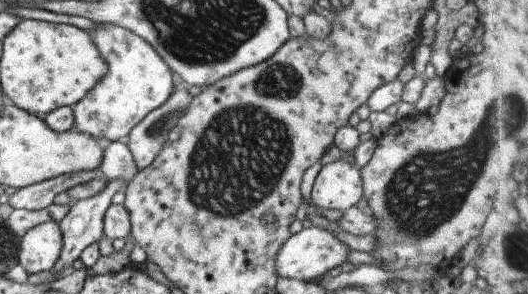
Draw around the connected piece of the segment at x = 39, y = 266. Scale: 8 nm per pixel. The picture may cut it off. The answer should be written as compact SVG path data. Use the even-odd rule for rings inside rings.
M46 221L27 231L19 243L19 264L28 275L52 269L63 247L59 223Z

